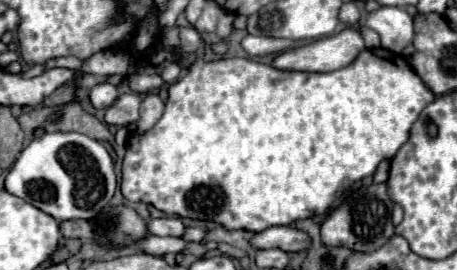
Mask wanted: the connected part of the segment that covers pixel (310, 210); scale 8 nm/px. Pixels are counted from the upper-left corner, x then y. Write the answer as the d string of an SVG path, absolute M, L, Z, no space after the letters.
M384 48L364 50L360 56L346 68L328 74L302 74L302 72L288 72L276 70L270 64L262 64L250 58L228 58L228 60L214 60L192 64L188 74L170 86L170 98L166 102L166 110L156 126L142 134L128 138L128 152L122 164L122 194L130 202L146 202L156 206L166 214L176 214L180 218L198 218L198 220L212 220L226 230L248 230L248 232L262 232L270 226L290 226L292 222L306 220L312 216L326 214L334 204L336 196L342 192L344 186L354 184L366 176L374 176L378 164L382 160L392 160L398 148L410 138L412 124L420 118L420 112L430 104L436 96L432 90L418 78L414 68L408 64L406 58L394 54Z

